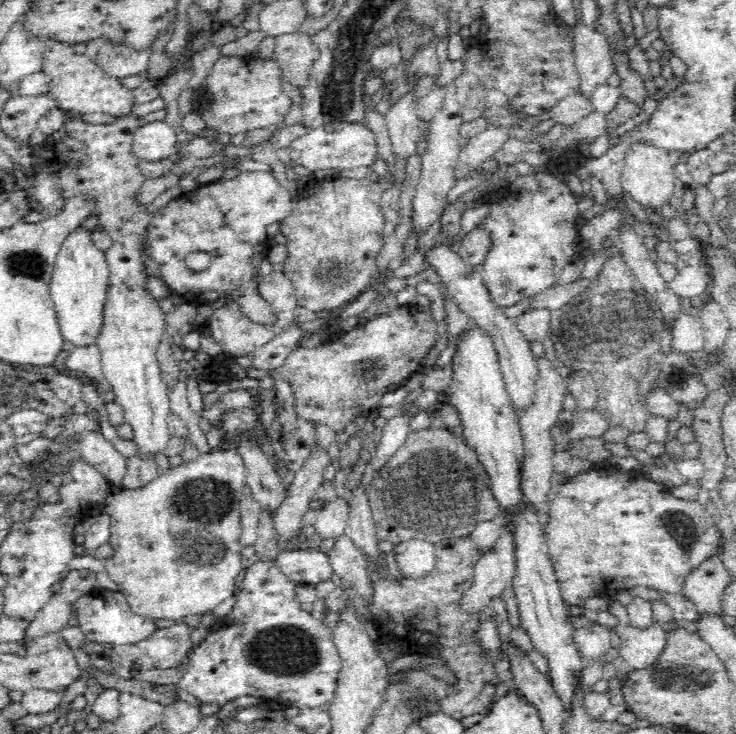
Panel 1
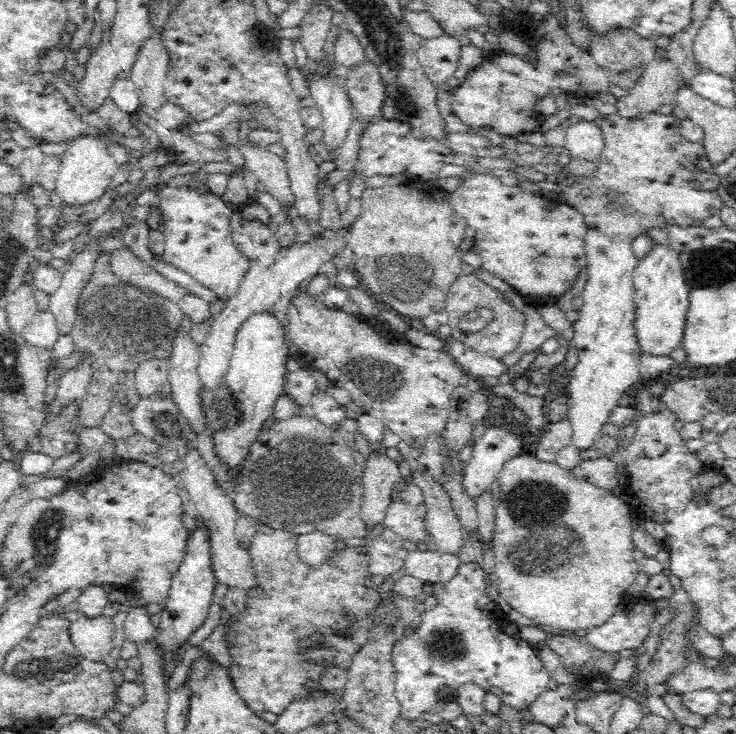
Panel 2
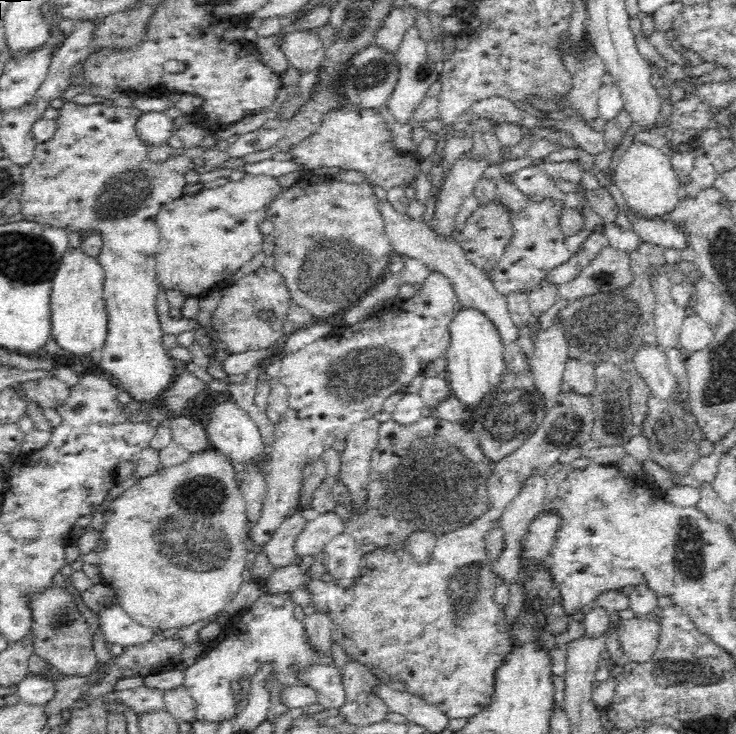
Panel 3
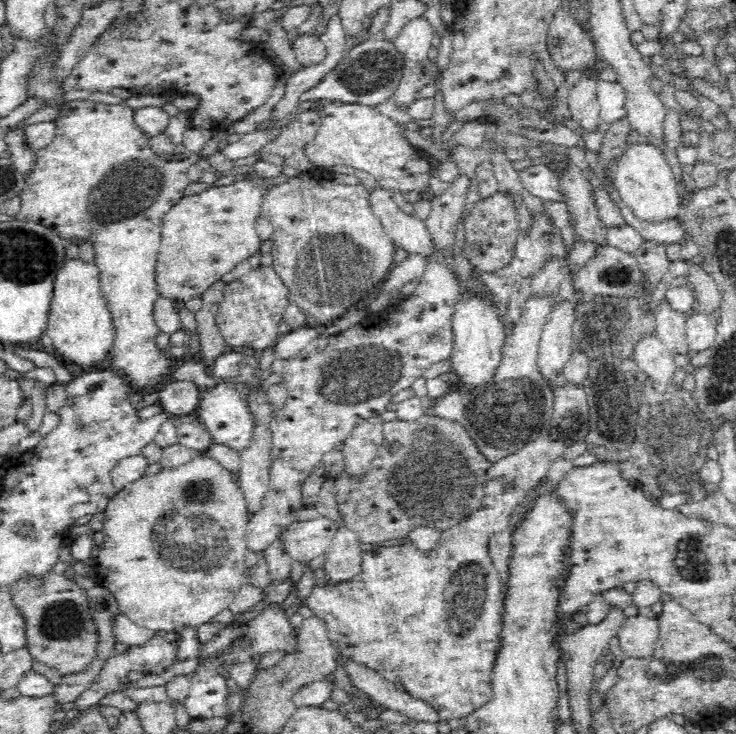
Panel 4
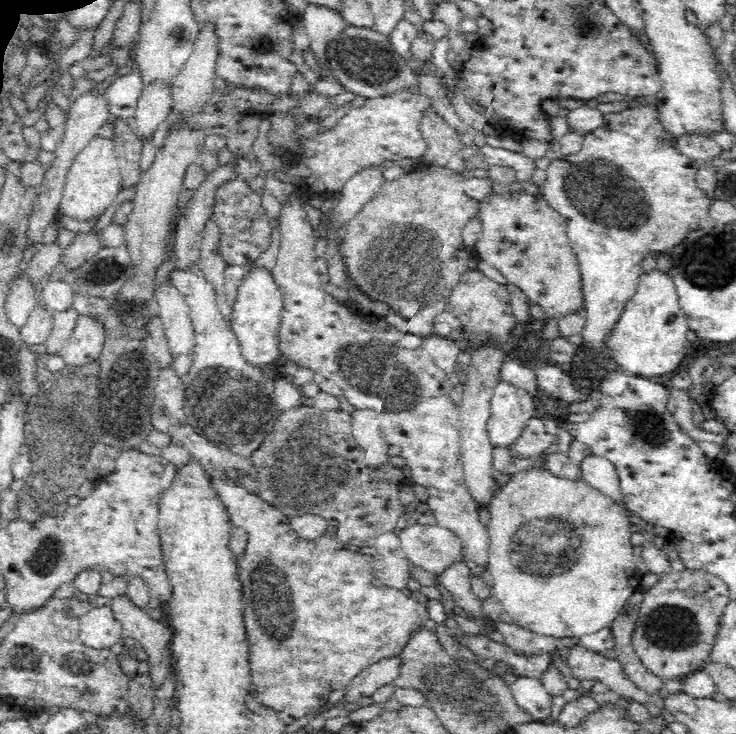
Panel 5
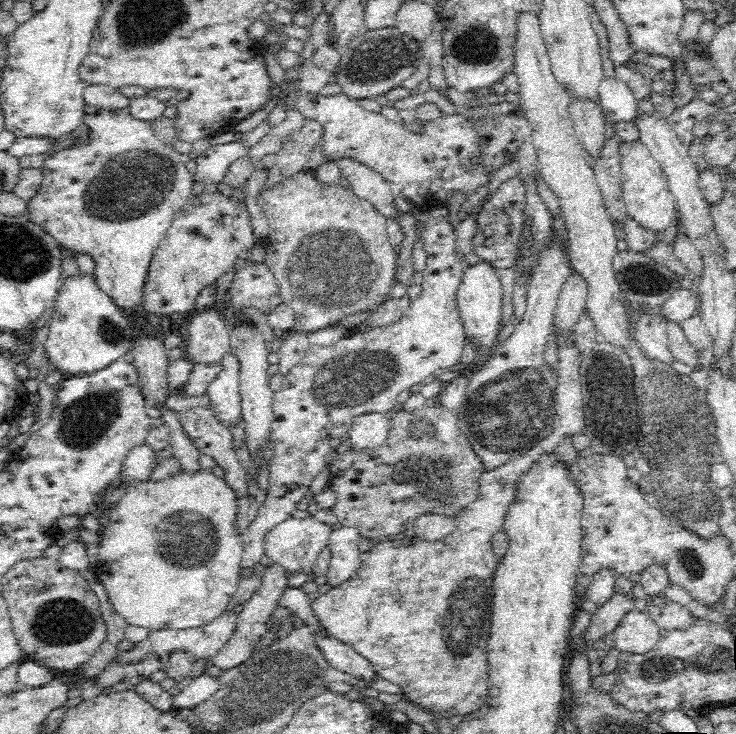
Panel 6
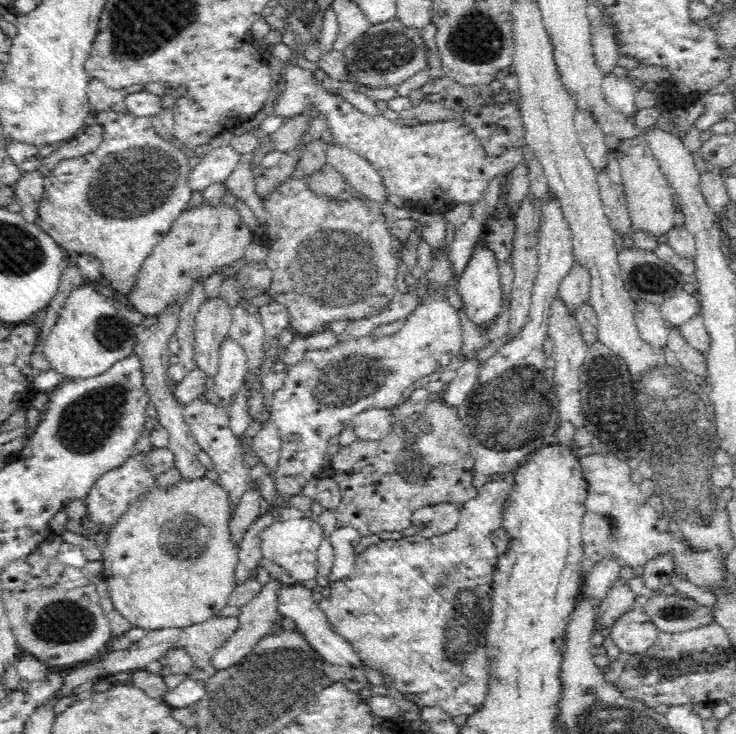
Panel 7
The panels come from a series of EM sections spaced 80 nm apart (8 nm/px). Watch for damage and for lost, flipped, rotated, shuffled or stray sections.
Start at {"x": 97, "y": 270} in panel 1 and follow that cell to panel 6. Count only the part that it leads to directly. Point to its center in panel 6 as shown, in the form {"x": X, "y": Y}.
{"x": 87, "y": 333}

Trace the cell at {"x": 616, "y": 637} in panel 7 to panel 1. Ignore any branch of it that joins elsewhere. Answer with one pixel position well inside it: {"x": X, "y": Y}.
{"x": 640, "y": 648}

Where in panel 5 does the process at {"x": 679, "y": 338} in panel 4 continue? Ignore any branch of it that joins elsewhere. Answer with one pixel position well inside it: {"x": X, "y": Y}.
{"x": 63, "y": 323}

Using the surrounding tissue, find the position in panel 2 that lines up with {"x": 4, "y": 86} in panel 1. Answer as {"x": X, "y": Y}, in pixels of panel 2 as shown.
{"x": 734, "y": 91}

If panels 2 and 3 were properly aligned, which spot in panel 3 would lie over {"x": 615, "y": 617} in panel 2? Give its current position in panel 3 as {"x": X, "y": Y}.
{"x": 123, "y": 612}

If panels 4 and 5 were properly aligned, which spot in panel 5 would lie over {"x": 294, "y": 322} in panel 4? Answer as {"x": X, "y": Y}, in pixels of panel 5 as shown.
{"x": 439, "y": 328}

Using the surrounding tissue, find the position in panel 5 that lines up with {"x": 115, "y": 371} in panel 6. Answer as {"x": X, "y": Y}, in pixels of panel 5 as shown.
{"x": 618, "y": 377}

